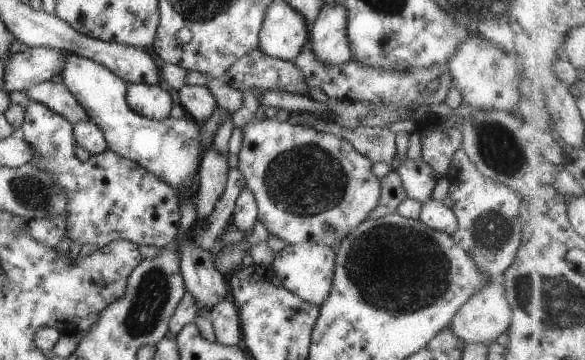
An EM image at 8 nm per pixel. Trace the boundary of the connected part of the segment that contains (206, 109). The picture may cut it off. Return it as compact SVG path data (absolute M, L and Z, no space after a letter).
M185 85L173 94L175 100L185 109L187 116L198 124L207 120L211 112L217 108L215 99L206 86Z

